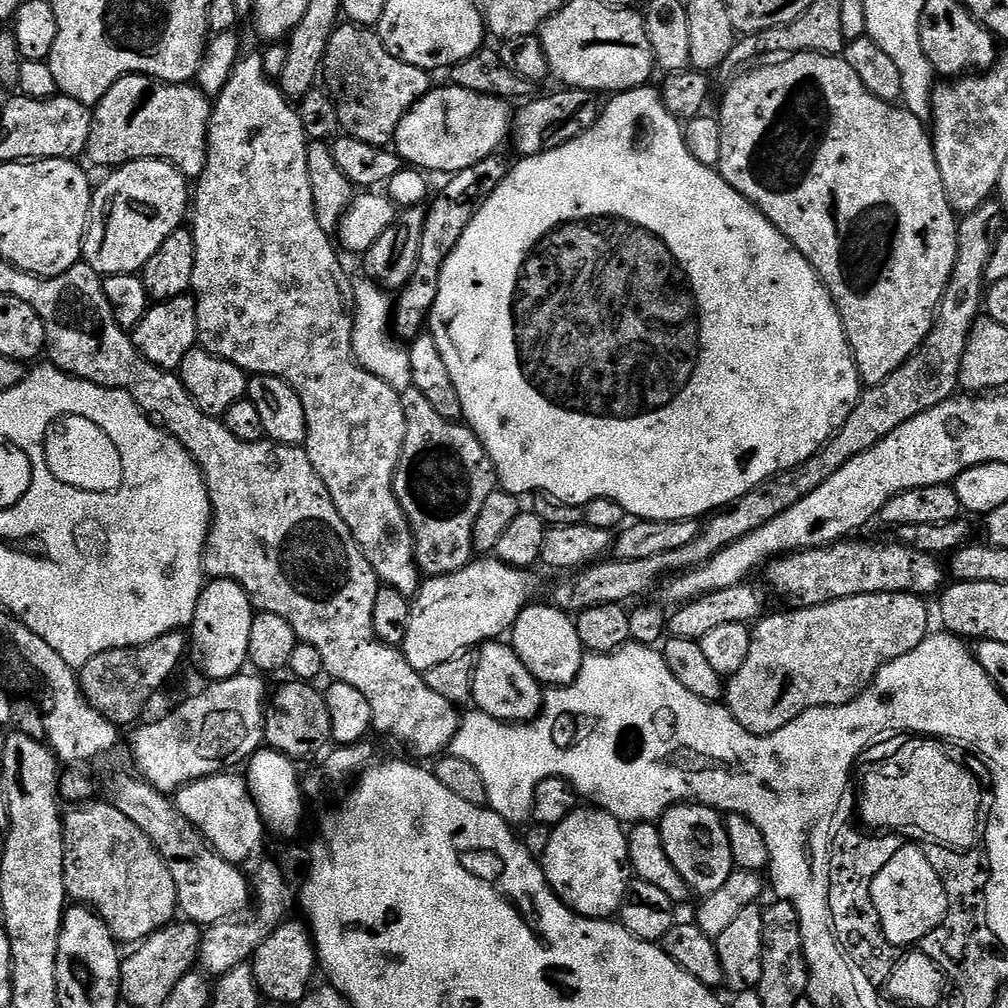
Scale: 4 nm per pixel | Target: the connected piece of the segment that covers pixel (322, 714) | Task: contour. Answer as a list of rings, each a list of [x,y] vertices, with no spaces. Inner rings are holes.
[[[295,678],[289,681],[277,692],[275,689],[267,701],[264,710],[264,744],[271,751],[280,752],[293,762],[301,762],[311,756],[319,757],[333,743],[330,710],[326,710],[324,693],[319,687],[316,689],[315,683]]]

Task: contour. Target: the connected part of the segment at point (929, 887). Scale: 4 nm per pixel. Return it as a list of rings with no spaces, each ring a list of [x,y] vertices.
[[[901,845],[901,848],[891,858],[882,872],[876,876],[871,888],[871,896],[878,910],[879,918],[889,945],[900,947],[908,945],[913,947],[918,939],[930,934],[945,920],[946,910],[949,909],[948,886],[941,880],[932,858],[928,858],[918,847]]]

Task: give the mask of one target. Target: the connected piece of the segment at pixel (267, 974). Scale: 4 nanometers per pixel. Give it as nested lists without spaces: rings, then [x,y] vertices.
[[[285,919],[265,938],[262,946],[258,946],[250,961],[254,970],[254,982],[258,982],[258,990],[264,1000],[282,1002],[285,1006],[298,1006],[304,1001],[313,987],[312,979],[318,976],[318,959],[316,942],[311,927],[303,919]]]

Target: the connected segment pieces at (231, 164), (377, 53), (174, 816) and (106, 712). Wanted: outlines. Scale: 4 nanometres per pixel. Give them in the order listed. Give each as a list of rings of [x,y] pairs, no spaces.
[[[259,51],[252,52],[249,56],[241,55],[232,68],[226,86],[221,90],[220,95],[215,97],[212,105],[212,117],[208,123],[208,161],[203,174],[195,181],[194,199],[190,204],[190,227],[194,238],[194,278],[191,291],[195,295],[198,310],[196,339],[199,347],[205,348],[210,354],[226,362],[234,362],[234,366],[238,366],[243,372],[252,376],[282,378],[282,382],[286,382],[292,387],[294,394],[302,398],[302,410],[306,414],[304,425],[308,428],[302,447],[307,452],[318,478],[322,478],[326,490],[330,490],[330,498],[338,514],[342,514],[342,522],[350,526],[356,545],[362,550],[366,562],[370,562],[381,585],[398,590],[404,596],[412,598],[420,591],[422,583],[420,565],[416,562],[416,535],[412,533],[412,527],[398,502],[394,487],[396,467],[400,465],[400,451],[404,449],[406,438],[404,407],[400,401],[400,393],[395,392],[385,382],[383,376],[370,374],[356,360],[352,345],[353,309],[350,307],[350,280],[348,284],[348,276],[344,273],[339,258],[336,257],[337,249],[334,247],[333,237],[324,232],[322,226],[318,226],[318,218],[314,214],[314,200],[310,194],[310,172],[306,170],[309,143],[309,138],[302,126],[302,118],[294,107],[293,101],[285,96],[279,83],[274,82],[273,77],[266,74],[263,55]]]
[[[341,22],[337,24],[330,42],[326,46],[322,80],[326,91],[336,102],[341,129],[347,135],[358,138],[358,142],[370,142],[388,146],[395,141],[398,124],[402,118],[422,97],[432,91],[434,81],[429,73],[418,66],[410,66],[410,62],[402,62],[402,58],[394,58],[390,50],[380,40],[379,35],[371,27]]]
[[[131,775],[117,782],[110,796],[111,803],[122,810],[122,814],[126,814],[126,818],[146,834],[146,838],[150,838],[160,857],[170,866],[178,890],[179,915],[185,921],[207,926],[228,922],[247,913],[254,900],[254,888],[249,877],[247,880],[237,865],[216,853],[208,837],[184,817],[182,810],[178,810],[171,795],[159,792],[139,775]]]
[[[178,631],[138,647],[103,651],[79,669],[80,688],[90,704],[116,727],[135,725],[139,721],[137,715],[175,672],[187,650],[187,635]]]

